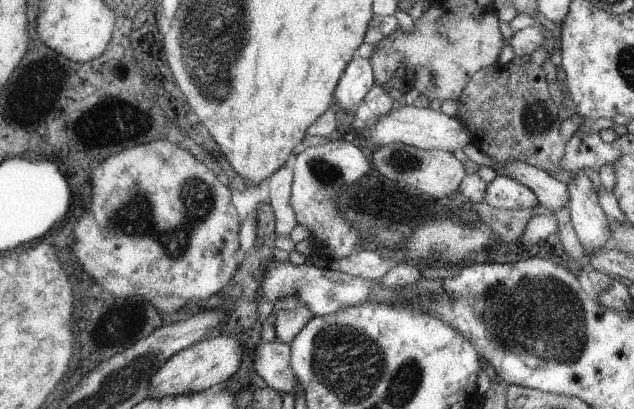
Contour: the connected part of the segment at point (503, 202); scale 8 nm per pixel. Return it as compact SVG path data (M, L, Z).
M500 175L488 183L484 202L494 208L508 208L510 210L523 210L536 207L539 204L536 194L530 188L512 180L512 178Z

